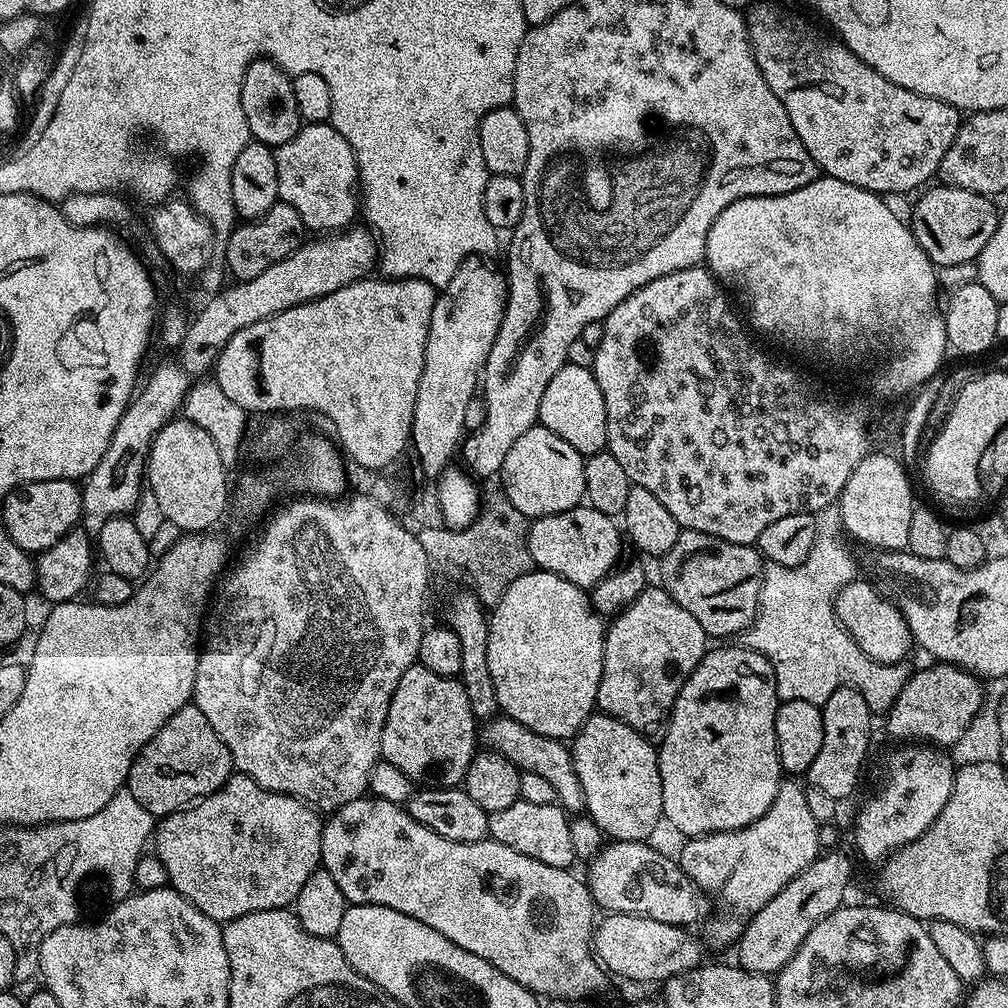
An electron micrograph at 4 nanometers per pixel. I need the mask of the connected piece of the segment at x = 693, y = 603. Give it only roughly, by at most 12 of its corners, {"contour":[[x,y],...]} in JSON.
{"contour":[[681,531],[664,591],[709,637],[748,631],[764,565],[751,544]]}

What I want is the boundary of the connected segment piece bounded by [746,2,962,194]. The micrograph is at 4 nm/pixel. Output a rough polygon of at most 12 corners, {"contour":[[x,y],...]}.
{"contour":[[753,3],[766,86],[823,175],[915,193],[961,109]]}

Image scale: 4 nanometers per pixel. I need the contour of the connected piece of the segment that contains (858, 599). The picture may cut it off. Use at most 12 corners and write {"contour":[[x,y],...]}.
{"contour":[[863,578],[841,584],[834,614],[866,658],[909,659],[900,607]]}

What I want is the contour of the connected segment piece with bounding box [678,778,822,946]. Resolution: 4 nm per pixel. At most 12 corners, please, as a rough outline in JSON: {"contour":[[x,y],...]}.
{"contour":[[788,778],[750,826],[683,841],[680,869],[720,913],[712,944],[821,855]]}

